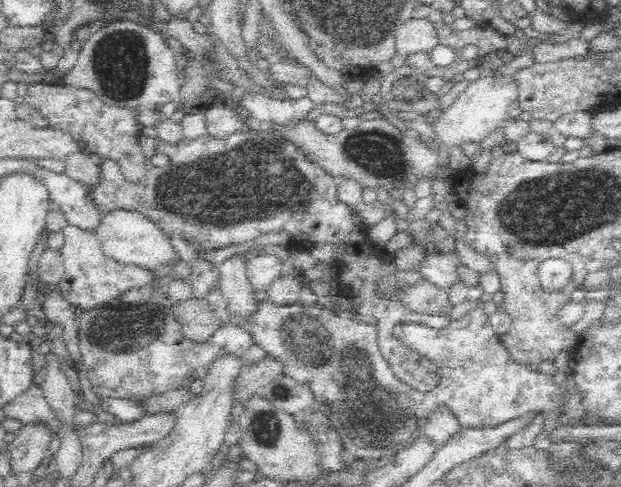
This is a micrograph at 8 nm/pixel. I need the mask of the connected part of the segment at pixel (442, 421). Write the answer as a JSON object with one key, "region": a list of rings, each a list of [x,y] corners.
{"region":[[[436,409],[426,425],[420,429],[419,437],[423,437],[430,445],[440,449],[446,442],[460,430],[458,419],[448,409]]]}

